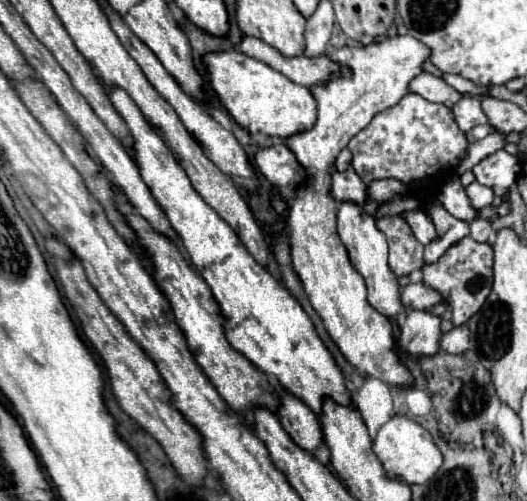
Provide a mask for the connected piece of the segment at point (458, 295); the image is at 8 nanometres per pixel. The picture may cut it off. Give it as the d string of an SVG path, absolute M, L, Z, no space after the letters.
M470 236L462 238L454 246L446 250L446 254L434 264L424 264L422 268L422 282L430 286L432 290L440 292L442 300L448 304L446 312L440 316L442 318L442 334L466 324L486 302L490 290L492 290L492 246L490 244L480 244L472 240Z

